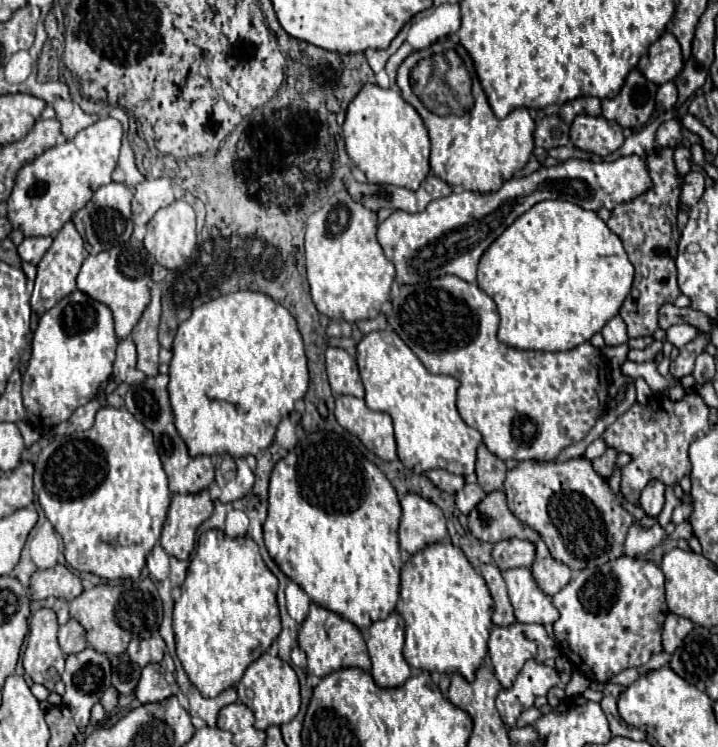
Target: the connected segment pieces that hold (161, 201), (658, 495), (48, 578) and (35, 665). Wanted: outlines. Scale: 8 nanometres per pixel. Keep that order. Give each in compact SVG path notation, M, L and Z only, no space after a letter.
M169 177L145 179L137 185L137 193L133 197L133 223L147 225L161 207L167 207L173 201L173 181Z
M657 479L649 481L647 487L643 489L641 497L639 497L641 509L643 509L647 515L657 517L659 511L661 511L661 507L663 507L663 493L665 493L665 485L663 485L661 481L657 481Z
M55 565L45 571L35 571L31 577L31 599L41 601L47 597L59 597L59 599L75 599L83 587L81 579L73 575L65 565Z
M39 609L31 617L29 639L23 653L23 669L35 681L53 689L65 669L65 657L57 643L57 617L51 609Z

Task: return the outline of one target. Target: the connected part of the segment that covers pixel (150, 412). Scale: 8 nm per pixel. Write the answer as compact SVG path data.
M157 375L157 377L149 377L139 385L131 385L131 389L125 395L125 407L129 409L129 413L141 421L155 437L155 445L157 445L157 453L161 457L163 469L169 477L169 491L171 493L183 493L183 495L193 495L199 493L203 489L209 489L211 481L215 479L215 469L209 457L201 455L201 457L191 457L187 453L187 447L183 443L183 439L179 437L175 425L173 425L173 413L171 413L171 405L169 405L169 395L167 395L167 375Z

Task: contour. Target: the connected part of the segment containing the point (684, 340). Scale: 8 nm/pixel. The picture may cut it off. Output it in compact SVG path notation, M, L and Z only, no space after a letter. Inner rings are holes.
M681 323L681 325L671 325L665 333L667 333L665 335L667 341L681 349L683 345L687 345L689 341L693 341L699 335L699 329L693 327L693 325L689 325L689 323Z

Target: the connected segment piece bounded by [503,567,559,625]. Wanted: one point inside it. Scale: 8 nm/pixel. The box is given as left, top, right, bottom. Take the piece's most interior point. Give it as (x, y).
(531, 605)

